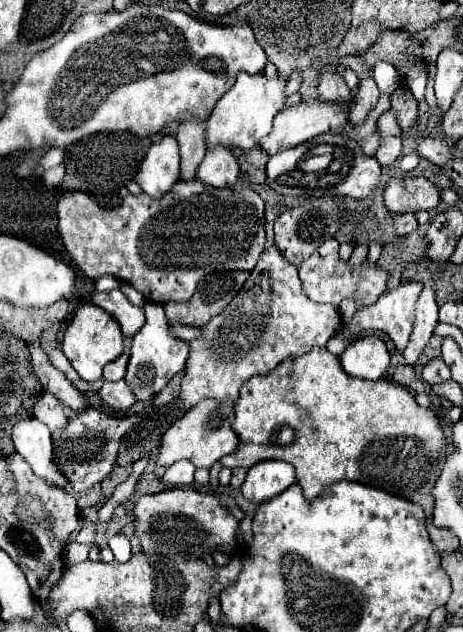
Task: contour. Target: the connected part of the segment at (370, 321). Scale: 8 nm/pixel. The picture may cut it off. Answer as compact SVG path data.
M408 281L398 285L394 291L382 293L378 301L370 307L358 309L348 321L348 331L364 331L376 329L390 335L396 345L396 351L404 351L408 337L414 325L414 305L420 297L422 285L416 281Z

